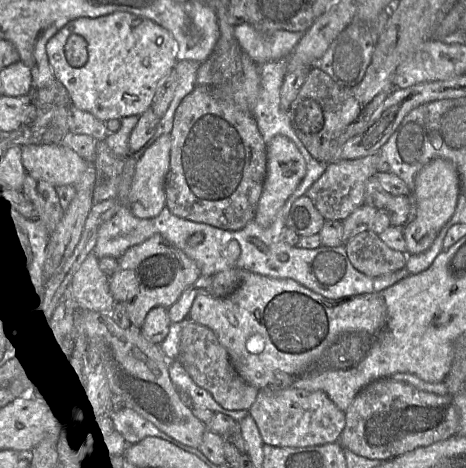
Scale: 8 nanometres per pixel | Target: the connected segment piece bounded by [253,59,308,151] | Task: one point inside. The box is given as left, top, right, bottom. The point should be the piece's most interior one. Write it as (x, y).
(271, 118)

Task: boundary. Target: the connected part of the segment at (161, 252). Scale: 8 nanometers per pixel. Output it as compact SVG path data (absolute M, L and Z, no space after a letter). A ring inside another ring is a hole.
M159 234L129 248L117 261L118 267L109 278L110 292L115 302L120 303L126 309L132 326L139 329L152 308L162 306L169 309L179 299L184 290L202 275L200 267L194 260Z

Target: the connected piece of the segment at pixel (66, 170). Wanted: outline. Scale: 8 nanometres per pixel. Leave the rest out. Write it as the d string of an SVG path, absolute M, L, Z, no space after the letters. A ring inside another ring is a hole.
M62 143L24 146L21 156L28 175L55 188L75 185L89 165L88 161Z

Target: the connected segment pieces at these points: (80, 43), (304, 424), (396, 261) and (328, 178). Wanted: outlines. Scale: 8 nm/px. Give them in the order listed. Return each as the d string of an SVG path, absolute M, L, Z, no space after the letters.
M113 12L97 18L78 18L70 21L47 42L46 52L55 79L65 86L72 100L73 106L91 113L105 123L111 119L120 120L128 116L141 116L145 111L152 107L159 82L175 68L178 45L168 30L152 20L130 12Z
M259 390L249 413L263 442L276 447L309 447L339 442L346 425L346 412L340 410L322 391Z
M371 229L359 233L344 245L352 265L370 278L388 275L406 265L406 254L390 248Z
M380 152L353 160L333 161L322 176L310 187L307 195L326 220L341 220L349 217L365 203L366 185L378 171Z

